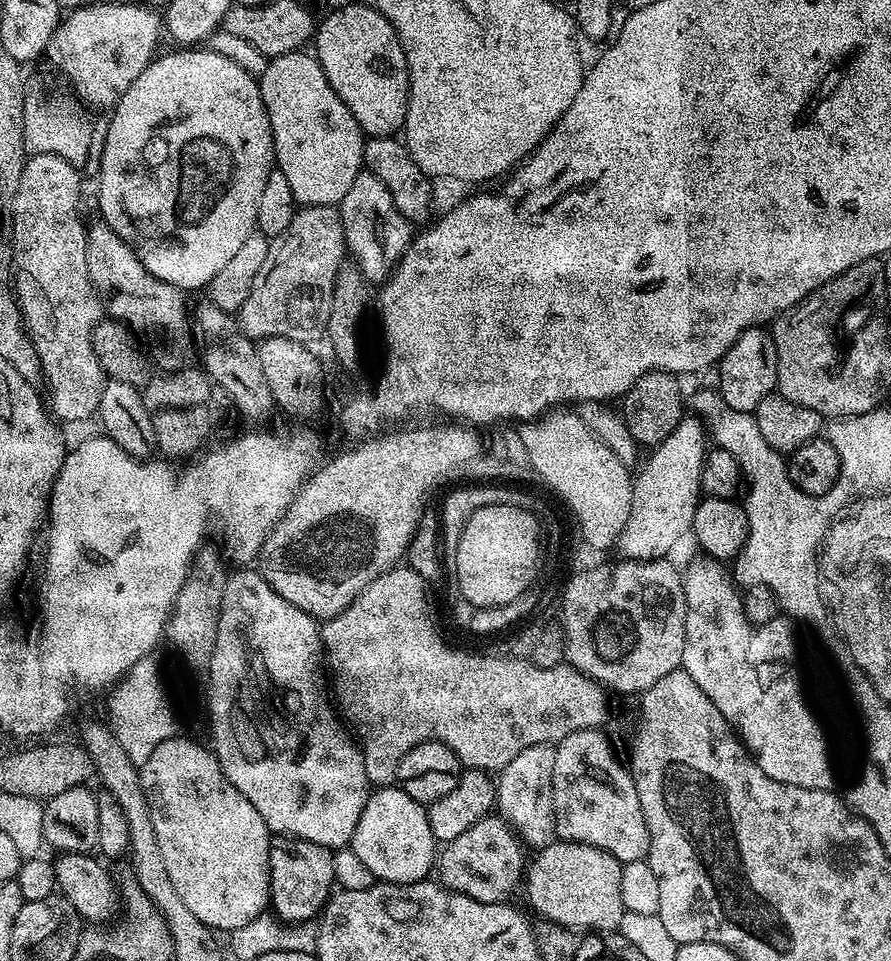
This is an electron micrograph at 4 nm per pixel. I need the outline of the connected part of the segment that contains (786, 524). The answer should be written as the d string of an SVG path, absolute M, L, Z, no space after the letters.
M719 390L700 392L693 400L691 397L690 408L697 412L693 413L704 425L711 443L732 455L740 463L741 473L752 479L748 500L743 501L748 515L748 541L734 561L735 575L745 576L748 584L764 584L774 590L780 599L781 609L788 612L789 617L795 618L798 612L806 614L808 604L816 604L814 598L818 598L819 592L823 594L820 608L824 608L825 614L841 616L845 608L844 589L833 579L829 581L829 588L822 588L820 572L816 569L816 560L818 564L829 529L824 525L828 508L824 508L824 504L816 504L816 496L807 496L794 486L788 476L785 457L774 451L766 438L762 438L753 413L726 406Z

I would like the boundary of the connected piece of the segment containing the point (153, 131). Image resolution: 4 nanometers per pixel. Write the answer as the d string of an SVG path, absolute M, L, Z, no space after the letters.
M176 50L180 52L172 52L169 56L163 54L157 55L151 64L146 66L146 70L142 70L142 74L138 74L138 78L134 78L134 82L127 90L121 94L120 99L116 101L111 109L112 121L109 122L108 128L104 132L104 153L102 154L102 162L100 163L100 175L98 183L100 183L100 212L103 223L110 226L110 230L114 230L114 234L118 234L118 238L122 238L122 242L126 242L132 247L132 253L142 262L142 266L154 278L160 280L161 285L173 284L173 289L188 290L184 288L200 288L207 289L208 284L214 278L214 274L218 274L218 270L222 270L222 266L226 266L226 262L230 262L230 258L234 258L235 252L242 247L242 242L246 242L246 238L250 238L250 234L256 231L256 219L258 218L258 202L262 198L262 189L266 187L266 178L274 171L274 153L272 150L272 131L270 130L270 122L268 115L264 109L262 102L262 94L257 77L252 76L246 70L242 70L242 66L238 66L234 62L230 62L230 58L222 58L222 54L214 54L207 50Z

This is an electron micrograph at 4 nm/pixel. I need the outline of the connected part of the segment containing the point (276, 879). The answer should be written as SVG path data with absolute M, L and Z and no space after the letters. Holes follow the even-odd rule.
M277 835L268 849L270 866L271 907L275 915L286 922L308 922L321 915L328 903L336 879L334 878L333 849L318 846L318 842L297 836ZM313 916L313 918L311 917Z

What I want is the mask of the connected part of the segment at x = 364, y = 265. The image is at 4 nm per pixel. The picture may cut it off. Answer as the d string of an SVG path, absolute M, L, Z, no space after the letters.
M361 170L358 178L354 178L354 186L346 190L346 198L340 201L338 207L344 227L344 247L350 253L354 264L366 281L387 281L392 269L399 264L414 239L413 225L409 224L398 206L394 206L390 190L386 190L386 186L378 182L375 174Z

